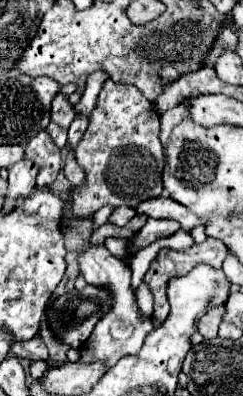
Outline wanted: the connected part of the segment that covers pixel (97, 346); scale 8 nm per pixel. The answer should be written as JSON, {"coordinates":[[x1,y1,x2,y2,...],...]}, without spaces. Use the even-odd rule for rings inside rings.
{"coordinates":[[88,246,80,256,80,270,88,284,106,288,112,294,112,308,108,310,108,314,104,314,100,318,90,340,86,340,86,344,80,348,80,354,82,354,80,362,84,362,84,364,102,362,106,368,112,368,122,356,136,354,140,350,146,334,150,334,154,330,154,324,150,318,144,318,140,314,136,296,134,296,134,290,130,284,130,268,122,260,108,254,108,250,104,246]]}

